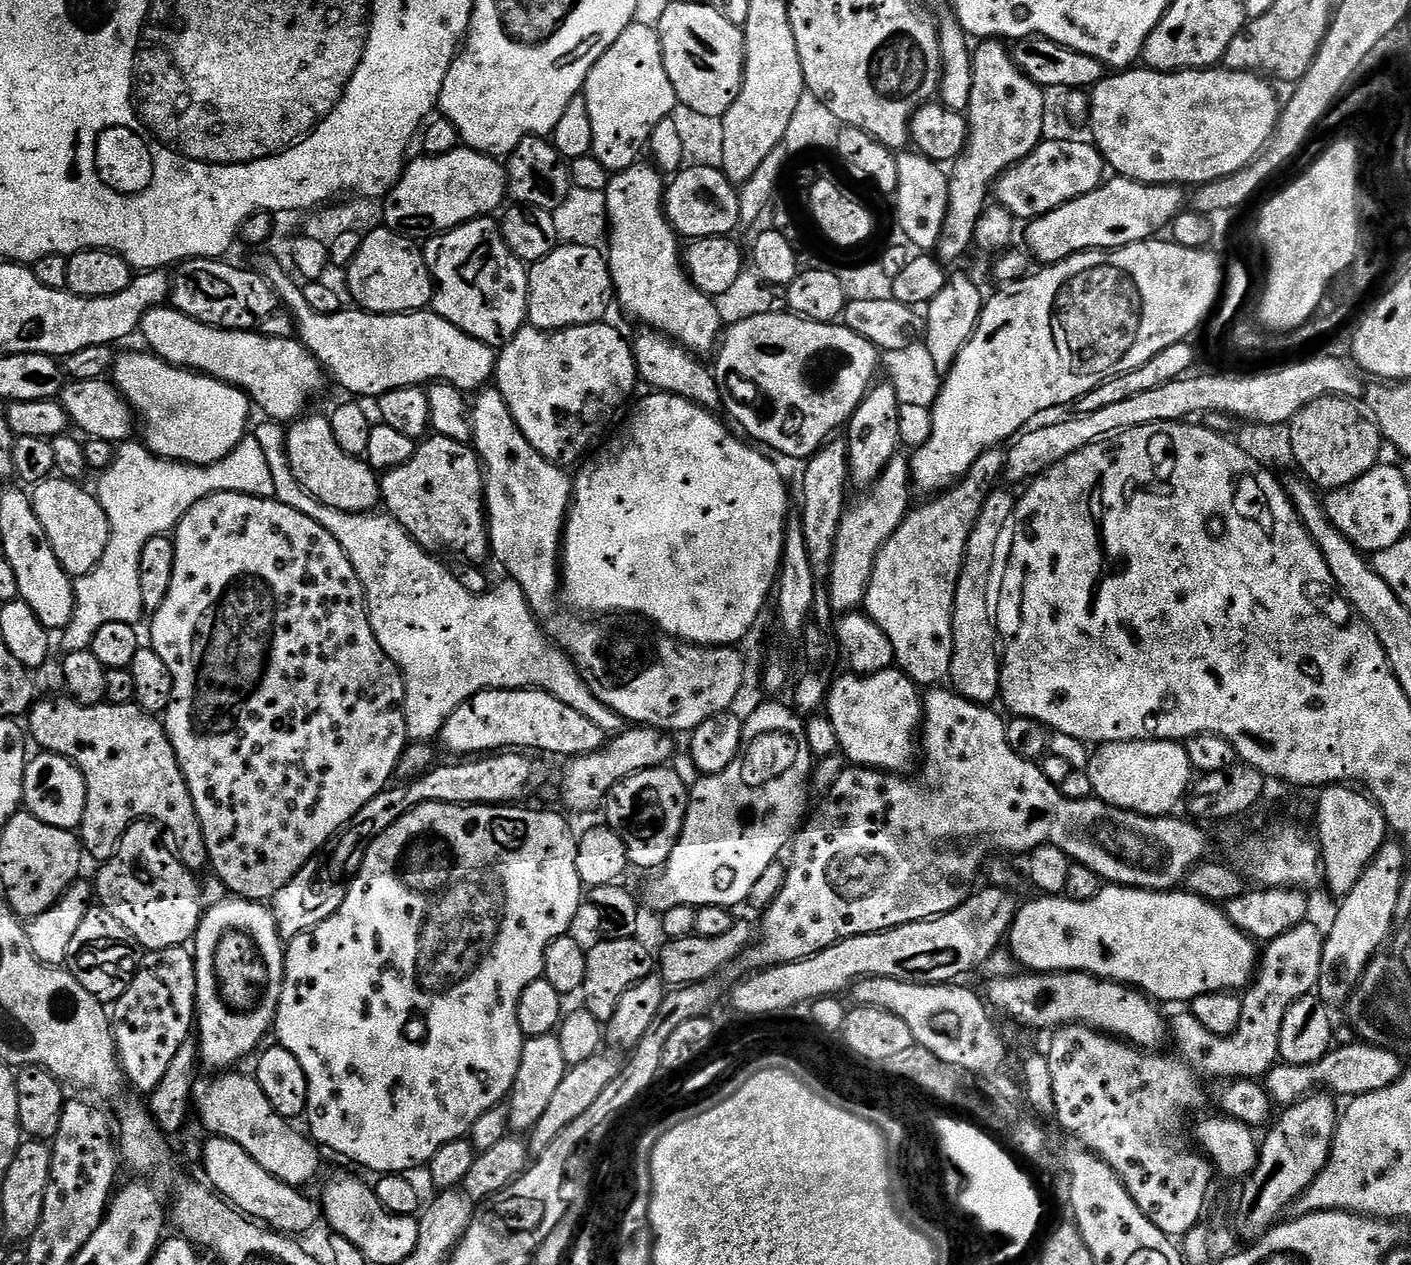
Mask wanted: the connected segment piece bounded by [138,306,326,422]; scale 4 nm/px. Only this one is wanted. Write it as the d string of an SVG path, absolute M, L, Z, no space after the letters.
M171 306L151 308L142 318L138 332L144 335L147 351L152 355L176 368L188 368L240 388L272 420L291 422L305 415L304 407L326 381L326 373L312 351L296 338L270 338L258 330L211 328Z

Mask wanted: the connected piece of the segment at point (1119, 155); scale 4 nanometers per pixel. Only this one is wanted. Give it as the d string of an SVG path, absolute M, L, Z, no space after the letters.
M1143 66L1120 70L1105 75L1104 80L1090 90L1087 115L1087 119L1092 120L1090 140L1103 154L1105 165L1125 180L1169 186L1212 183L1242 170L1267 147L1282 107L1267 82L1255 72L1234 72L1223 66L1179 72L1154 72Z

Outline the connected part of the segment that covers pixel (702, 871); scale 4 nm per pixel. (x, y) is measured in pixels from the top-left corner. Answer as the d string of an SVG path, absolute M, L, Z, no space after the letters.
M787 703L786 705L764 704L761 708L754 709L749 716L746 716L744 729L742 730L740 753L736 755L734 762L730 762L730 766L726 766L726 770L722 770L713 776L701 775L696 783L691 785L688 793L686 818L684 819L684 825L680 831L678 842L674 846L674 850L670 854L670 858L665 862L663 868L659 869L658 874L653 875L656 877L644 888L644 900L642 896L642 904L645 909L653 908L656 914L662 914L674 906L690 904L696 908L701 908L702 906L722 906L723 908L732 910L735 909L735 904L743 905L745 901L747 901L754 882L758 882L758 877L766 871L766 866L777 863L777 861L781 859L780 851L782 851L783 848L785 851L785 849L789 847L790 841L795 837L810 808L808 796L810 797L810 777L814 767L814 757L806 742L804 725L805 721L801 719Z

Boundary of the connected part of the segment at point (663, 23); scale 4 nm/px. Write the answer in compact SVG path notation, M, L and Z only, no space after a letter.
M708 2L702 4L672 4L660 16L658 23L662 58L666 74L674 86L677 101L698 114L710 114L722 117L730 110L731 104L738 98L740 84L744 74L744 34L742 28L726 19L711 8Z

